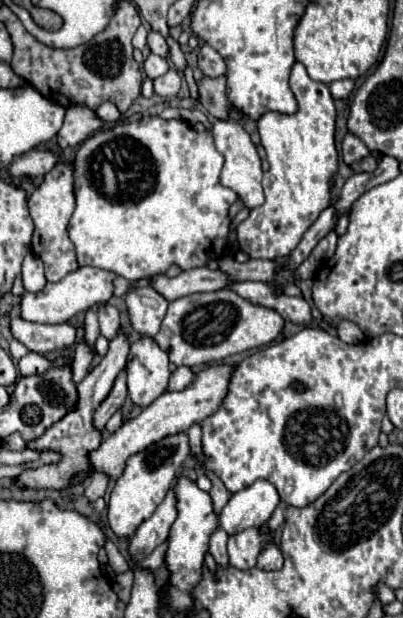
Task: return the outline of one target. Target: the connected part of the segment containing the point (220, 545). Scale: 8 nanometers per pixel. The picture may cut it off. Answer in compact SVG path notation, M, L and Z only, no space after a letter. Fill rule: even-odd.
M217 528L213 534L211 534L211 540L209 540L209 552L213 554L215 562L221 564L221 566L227 566L229 564L229 558L227 558L227 538L229 534L223 530L223 528Z

